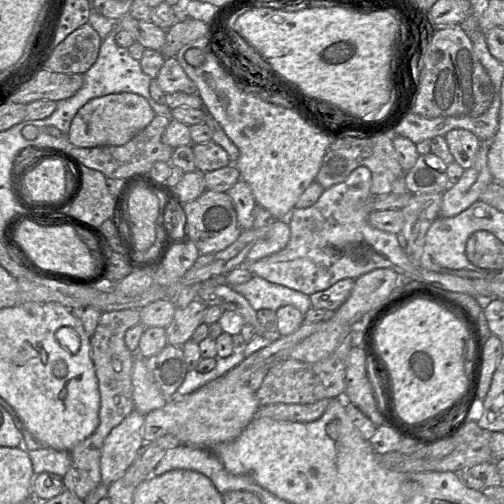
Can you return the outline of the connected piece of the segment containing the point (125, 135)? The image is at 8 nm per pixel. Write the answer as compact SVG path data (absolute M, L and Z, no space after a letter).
M121 92L96 97L78 110L70 125L69 140L79 148L121 146L146 128L154 117L148 101L138 94Z

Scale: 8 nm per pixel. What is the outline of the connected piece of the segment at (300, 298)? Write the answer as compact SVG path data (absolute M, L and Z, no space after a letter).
M253 276L246 283L231 285L231 288L244 296L255 311L276 311L282 306L291 305L304 315L312 307L310 295L271 283L259 276Z

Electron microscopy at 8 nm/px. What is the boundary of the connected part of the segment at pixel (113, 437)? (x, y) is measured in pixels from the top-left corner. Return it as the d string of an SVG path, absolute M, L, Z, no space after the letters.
M132 411L104 440L100 456L101 482L110 485L133 464L144 444L142 427L145 416Z

